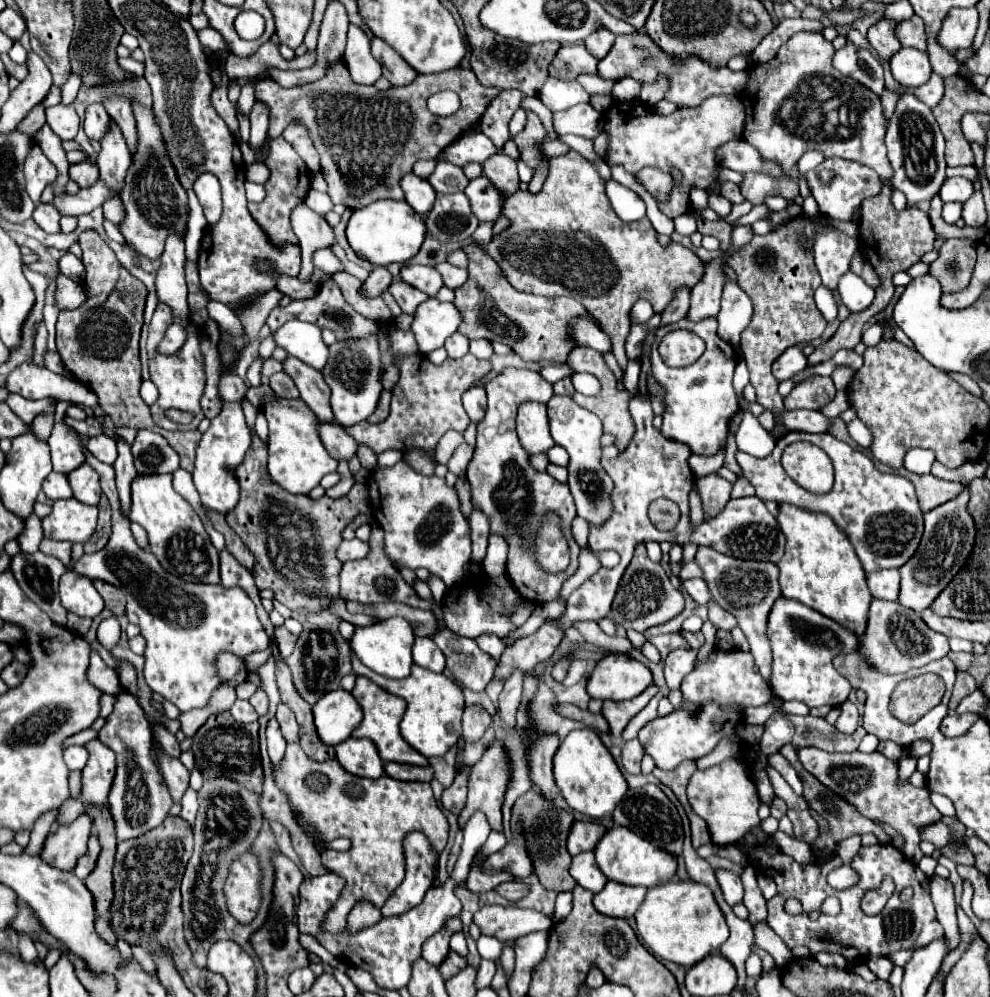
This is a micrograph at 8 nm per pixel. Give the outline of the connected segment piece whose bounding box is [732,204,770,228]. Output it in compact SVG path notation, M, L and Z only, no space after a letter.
M756 205L752 208L752 210L747 214L736 220L732 227L735 228L737 226L742 225L752 225L754 222L765 219L769 214L770 209L765 205Z

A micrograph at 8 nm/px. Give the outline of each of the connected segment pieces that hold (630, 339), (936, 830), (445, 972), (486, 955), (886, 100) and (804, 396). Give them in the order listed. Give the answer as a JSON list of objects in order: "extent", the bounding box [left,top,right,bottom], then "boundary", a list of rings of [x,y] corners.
[{"extent":[625,315,661,361],"boundary":[[[655,315],[647,323],[631,323],[631,331],[625,341],[625,351],[629,359],[637,359],[637,361],[641,359],[641,343],[647,337],[647,333],[659,325],[659,321],[661,321],[659,315]]]},{"extent":[923,823,953,847],"boundary":[[[937,823],[937,825],[931,825],[929,829],[923,831],[923,839],[925,841],[931,841],[935,847],[941,847],[941,845],[947,845],[953,837],[953,831],[945,825],[945,823]]]},{"extent":[439,951,465,979],"boundary":[[[449,951],[449,955],[445,957],[445,961],[439,965],[439,973],[443,975],[443,979],[453,977],[453,973],[459,973],[465,967],[465,957],[457,955],[455,951]]]},{"extent":[477,935,503,961],"boundary":[[[481,935],[481,937],[477,939],[477,949],[483,959],[493,959],[493,961],[495,961],[495,959],[501,955],[503,943],[497,941],[497,939],[493,939],[493,937]]]},{"extent":[881,87,897,119],"boundary":[[[887,87],[883,89],[883,93],[881,93],[881,101],[883,101],[883,109],[885,109],[885,115],[887,115],[887,119],[893,115],[893,109],[895,109],[895,103],[897,103],[897,93],[895,91],[889,91]]]},{"extent":[785,377,835,409],"boundary":[[[831,377],[807,379],[785,397],[785,409],[821,409],[835,397],[835,385]]]}]

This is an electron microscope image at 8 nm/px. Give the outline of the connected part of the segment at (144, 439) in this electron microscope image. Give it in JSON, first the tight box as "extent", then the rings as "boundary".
{"extent":[131,431,179,475],"boundary":[[[139,431],[131,449],[139,475],[173,473],[179,469],[177,453],[169,449],[169,443],[153,431]]]}

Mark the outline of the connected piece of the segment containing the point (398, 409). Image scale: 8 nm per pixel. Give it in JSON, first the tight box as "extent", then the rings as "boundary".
{"extent":[347,353,491,453],"boundary":[[[417,353],[401,359],[397,367],[401,367],[401,377],[393,389],[389,417],[377,425],[361,423],[355,425],[355,429],[347,429],[351,437],[355,437],[359,443],[369,445],[377,453],[383,453],[391,447],[401,451],[419,447],[433,453],[439,437],[449,429],[465,431],[471,421],[461,405],[461,395],[491,369],[491,363],[479,361],[477,357],[467,353],[461,359],[447,359],[443,365],[433,365],[421,353]]]}

